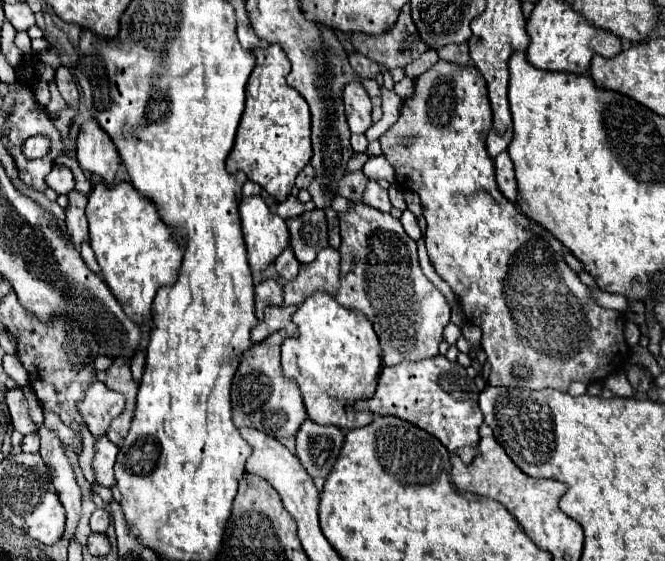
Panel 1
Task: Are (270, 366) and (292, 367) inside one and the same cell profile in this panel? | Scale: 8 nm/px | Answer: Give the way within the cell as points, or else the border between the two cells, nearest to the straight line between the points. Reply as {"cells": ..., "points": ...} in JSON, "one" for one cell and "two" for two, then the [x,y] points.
{"cells":"two","points":[[288,337],[284,340],[284,343],[281,347],[282,372],[288,380],[294,381],[298,385],[306,409],[307,419]]}

